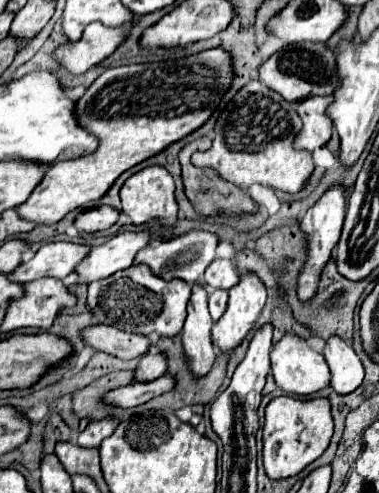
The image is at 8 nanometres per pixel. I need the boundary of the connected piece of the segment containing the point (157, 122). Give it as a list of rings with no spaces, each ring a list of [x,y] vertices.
[[[220,47],[180,61],[168,59],[106,69],[76,103],[80,125],[100,139],[100,147],[92,155],[54,163],[30,199],[18,207],[18,213],[34,223],[54,225],[66,213],[98,201],[126,169],[200,129],[218,107],[218,97],[230,89],[232,79],[232,55]]]

